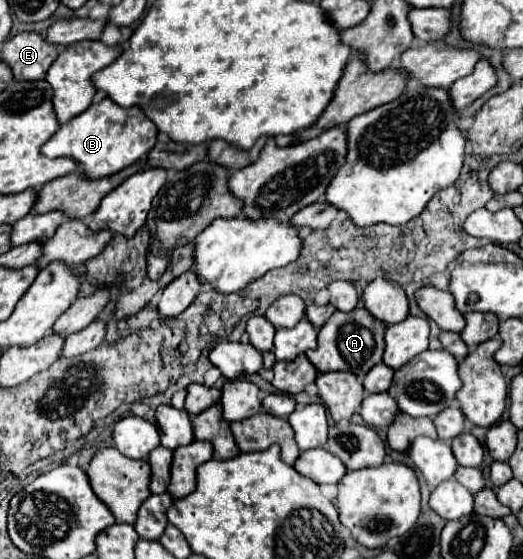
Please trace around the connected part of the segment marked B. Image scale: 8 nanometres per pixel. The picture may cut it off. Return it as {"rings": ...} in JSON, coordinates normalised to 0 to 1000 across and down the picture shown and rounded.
{"rings":[[[195,177],[191,184],[172,188],[161,202],[145,206],[138,216],[115,224],[76,274],[84,274],[92,284],[141,284],[153,292],[157,313],[164,320],[199,320],[272,288],[294,263],[298,242],[298,224],[291,224],[291,216],[283,216],[268,195],[229,195],[218,181]]]}

